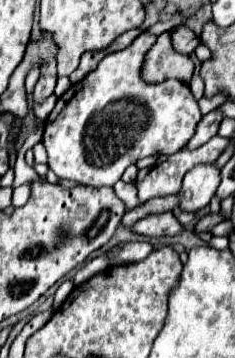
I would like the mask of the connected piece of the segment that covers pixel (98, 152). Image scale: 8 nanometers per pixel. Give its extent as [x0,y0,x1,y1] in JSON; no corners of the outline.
[43,32,201,186]

